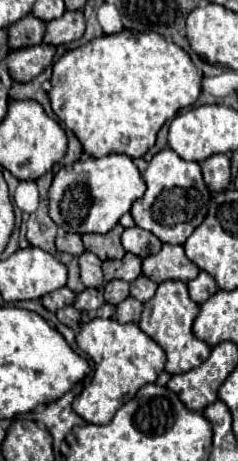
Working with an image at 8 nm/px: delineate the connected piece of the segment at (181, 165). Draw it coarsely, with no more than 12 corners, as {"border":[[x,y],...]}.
{"border":[[163,149],[143,173],[135,225],[183,245],[211,201],[199,163]]}

